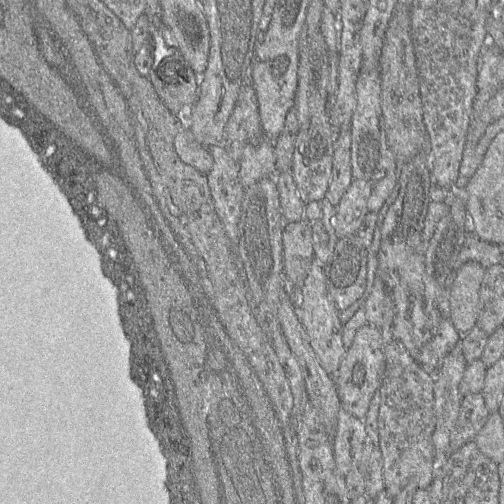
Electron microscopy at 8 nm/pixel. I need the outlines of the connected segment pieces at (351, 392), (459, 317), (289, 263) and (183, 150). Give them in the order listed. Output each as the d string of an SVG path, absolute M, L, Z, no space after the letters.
M366 324L356 332L352 346L347 350L334 376L341 407L362 421L375 392L381 387L385 372L386 362L380 328Z
M477 262L462 264L452 283L450 321L454 328L465 335L477 324L479 293L485 269Z
M304 218L285 223L282 236L284 277L293 288L301 288L315 261L311 224Z
M182 129L175 138L175 150L187 165L207 176L213 167L213 157L209 149L197 142L188 129Z

